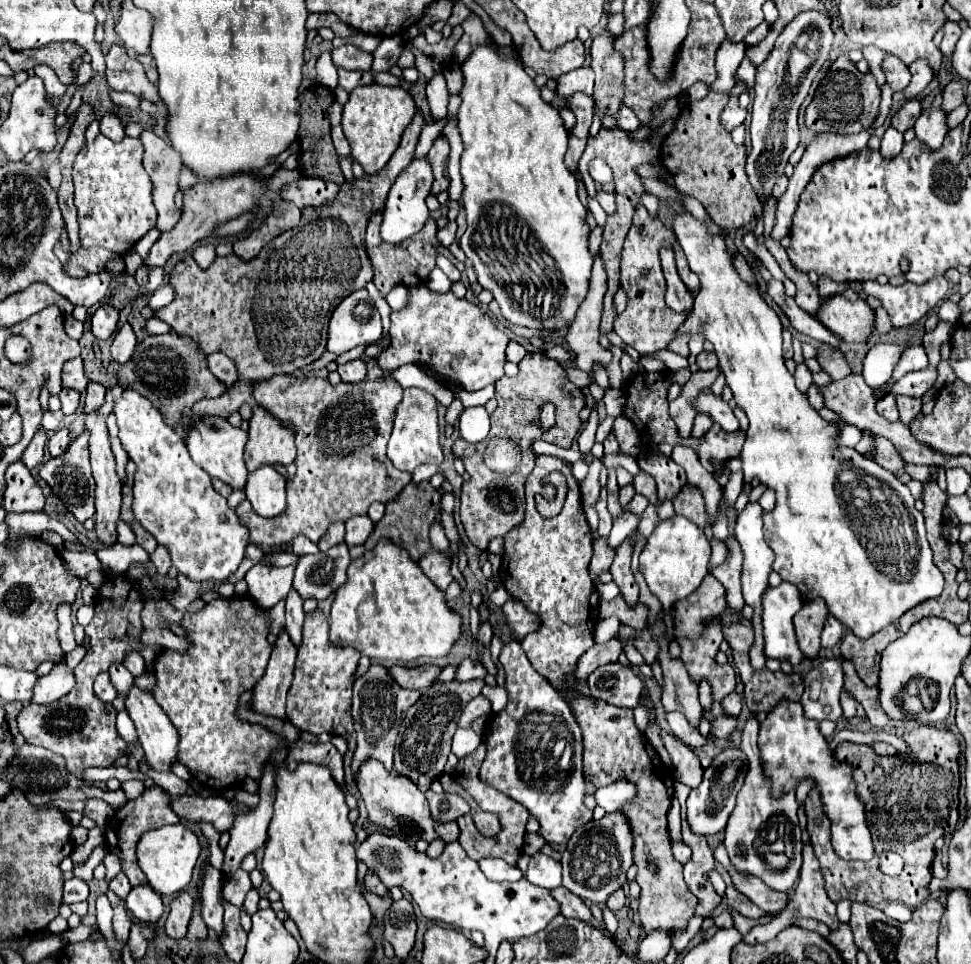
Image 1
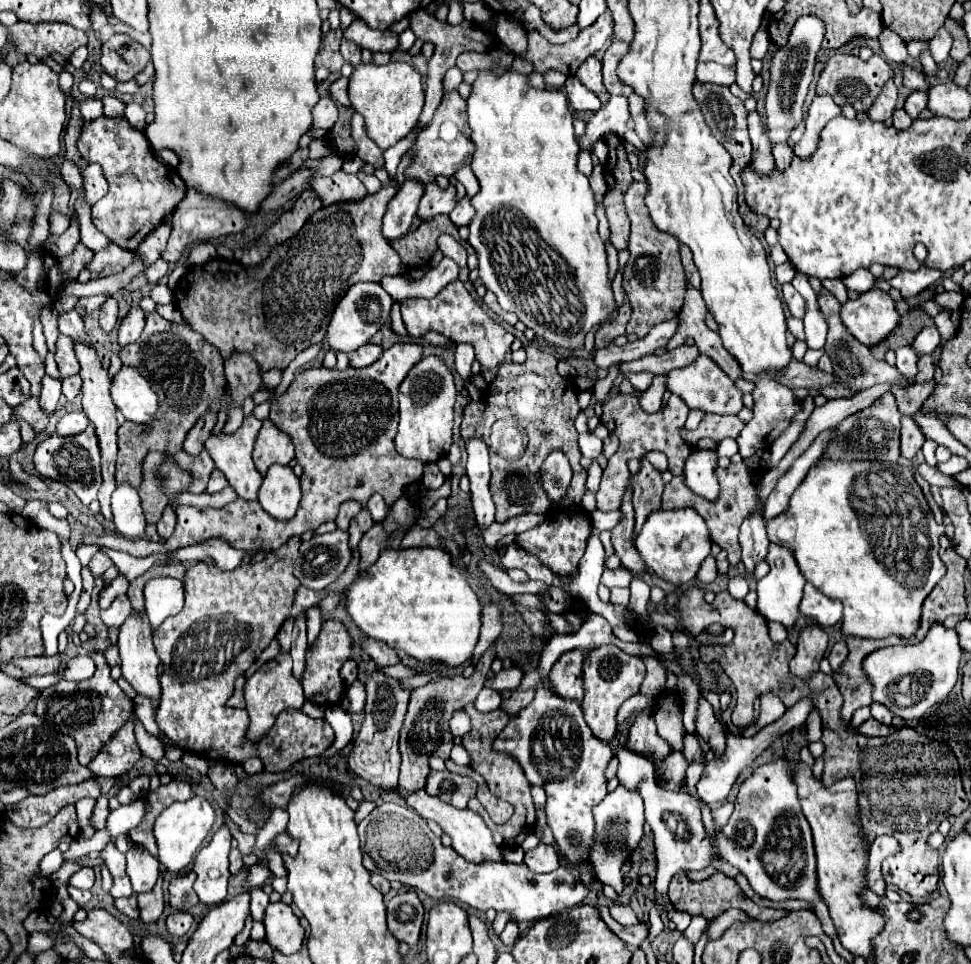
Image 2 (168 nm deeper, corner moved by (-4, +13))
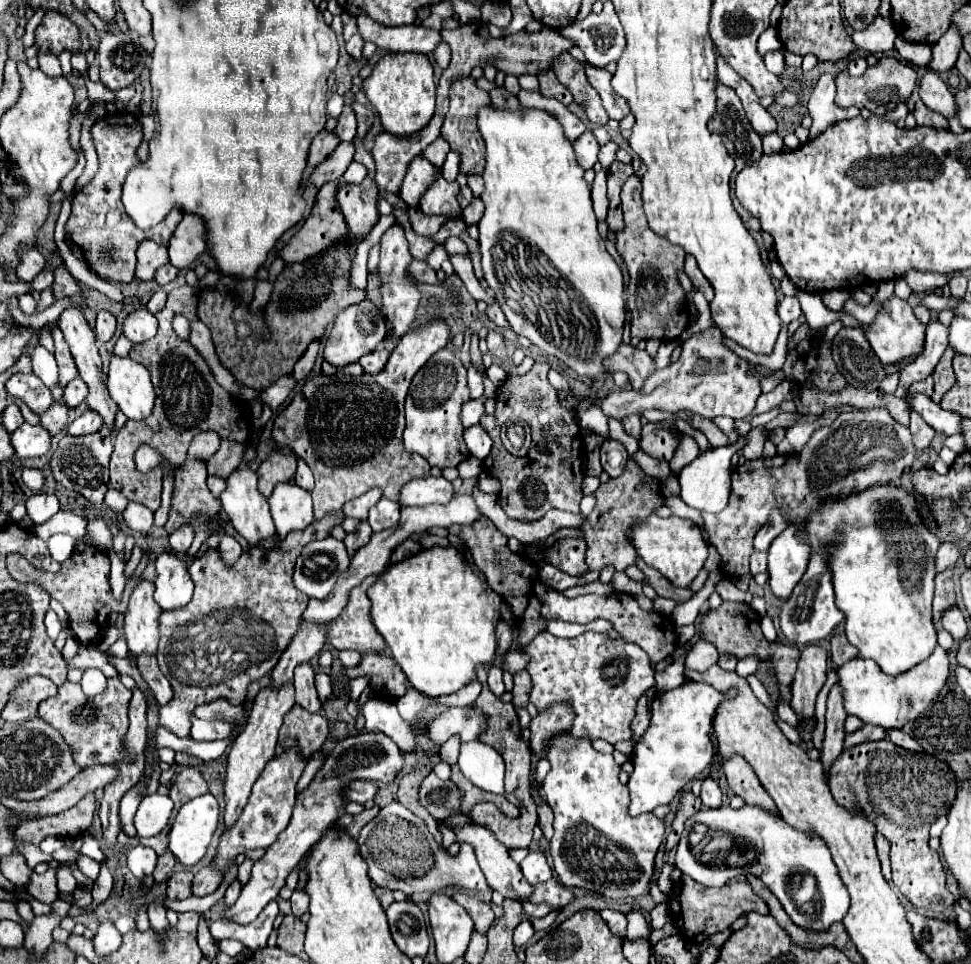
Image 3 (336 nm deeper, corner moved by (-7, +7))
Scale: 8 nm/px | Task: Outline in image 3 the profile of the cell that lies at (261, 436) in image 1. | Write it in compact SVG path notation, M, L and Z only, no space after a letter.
M271 451L271 455L257 469L261 495L269 499L269 495L273 493L277 483L291 481L295 475L295 467L297 467L297 459L293 453Z

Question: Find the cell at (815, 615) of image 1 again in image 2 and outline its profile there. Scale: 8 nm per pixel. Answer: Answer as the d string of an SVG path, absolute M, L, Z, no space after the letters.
M810 623L798 635L798 651L790 661L790 671L806 679L810 673L818 671L818 663L824 657L826 647L828 647L826 631L820 629L816 623Z

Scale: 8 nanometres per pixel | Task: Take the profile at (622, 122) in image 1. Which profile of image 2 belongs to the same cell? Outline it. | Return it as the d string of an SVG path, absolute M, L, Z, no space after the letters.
M610 97L608 103L604 103L588 121L584 137L578 137L578 145L584 149L592 149L592 145L606 133L618 133L620 137L628 139L628 142L637 147L643 154L647 150L646 145L638 137L634 130L626 127L626 121L630 119L628 99L626 97Z

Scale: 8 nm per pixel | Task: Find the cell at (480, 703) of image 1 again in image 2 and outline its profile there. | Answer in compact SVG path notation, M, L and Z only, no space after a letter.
M510 667L510 669L502 669L500 673L496 673L492 679L488 679L484 683L484 687L492 689L492 691L506 691L506 689L516 689L520 685L520 679L522 679L522 671L516 669L516 667Z

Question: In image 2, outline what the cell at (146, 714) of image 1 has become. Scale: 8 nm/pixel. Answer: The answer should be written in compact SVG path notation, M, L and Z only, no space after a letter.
M136 613L124 621L124 625L120 627L120 635L118 635L118 649L120 649L120 661L122 661L122 677L136 689L138 695L148 697L156 711L160 703L160 677L158 677L156 667L160 659L152 645L152 631L150 631L150 623L146 615Z

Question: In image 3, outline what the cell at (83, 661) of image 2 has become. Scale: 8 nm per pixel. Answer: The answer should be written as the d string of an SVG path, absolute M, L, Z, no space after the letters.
M87 669L81 679L81 687L87 697L95 697L107 689L107 677L99 669Z

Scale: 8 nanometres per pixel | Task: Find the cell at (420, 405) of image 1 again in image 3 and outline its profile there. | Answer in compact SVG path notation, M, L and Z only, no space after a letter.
M443 347L421 367L421 371L417 371L411 383L411 391L405 401L405 449L411 453L419 453L439 469L457 467L461 461L465 461L469 457L469 449L463 441L461 407L467 401L471 401L467 387L467 369L453 349Z

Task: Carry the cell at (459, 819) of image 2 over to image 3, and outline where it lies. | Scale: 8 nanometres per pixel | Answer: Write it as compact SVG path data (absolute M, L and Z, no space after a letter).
M469 823L455 831L457 841L471 843L475 847L479 867L485 873L485 879L491 889L499 891L507 899L515 899L519 903L527 901L527 895L531 895L533 885L529 885L523 879L521 867L509 857L507 847L497 843L497 839L487 831L485 827L477 823Z

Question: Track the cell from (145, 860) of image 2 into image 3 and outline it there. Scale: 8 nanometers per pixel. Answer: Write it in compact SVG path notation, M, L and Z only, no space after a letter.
M137 845L135 849L127 851L127 865L131 873L139 879L145 875L151 875L155 869L155 863L157 863L157 853L151 847Z

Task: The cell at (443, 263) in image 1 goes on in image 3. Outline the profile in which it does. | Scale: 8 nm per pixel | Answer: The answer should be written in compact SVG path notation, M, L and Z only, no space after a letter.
M449 237L445 241L445 249L449 255L455 255L455 253L467 253L467 245L459 239L459 237Z

